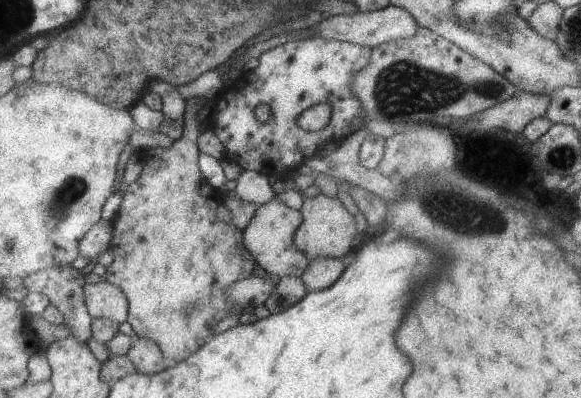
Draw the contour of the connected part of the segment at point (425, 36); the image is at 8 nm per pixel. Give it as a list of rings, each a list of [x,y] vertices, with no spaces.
[[[420,28],[414,37],[392,40],[372,51],[370,63],[355,73],[351,83],[370,120],[391,120],[406,127],[442,117],[465,118],[493,108],[518,91],[491,65],[430,29]]]

